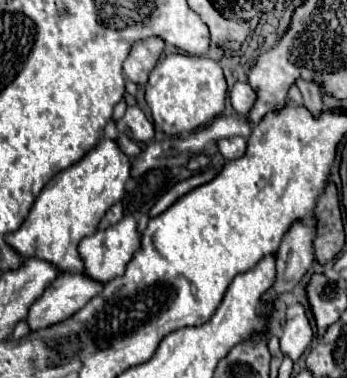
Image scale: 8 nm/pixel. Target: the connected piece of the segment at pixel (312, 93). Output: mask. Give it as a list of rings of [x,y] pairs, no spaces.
[[[302,78],[296,80],[296,86],[300,88],[300,92],[302,92],[302,96],[304,96],[304,104],[310,108],[310,112],[312,112],[314,116],[318,116],[318,114],[322,112],[322,108],[324,108],[324,104],[322,104],[322,94],[320,94],[320,86],[318,86],[316,82],[302,80]]]

